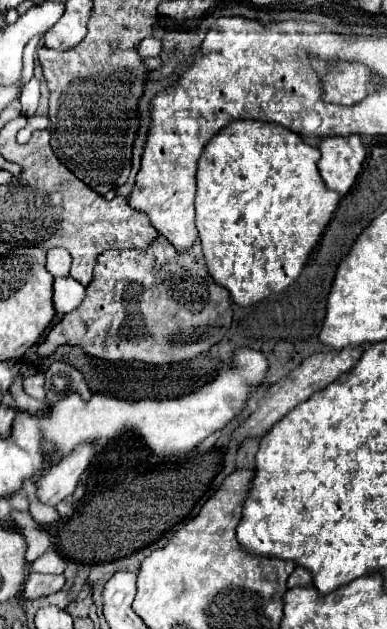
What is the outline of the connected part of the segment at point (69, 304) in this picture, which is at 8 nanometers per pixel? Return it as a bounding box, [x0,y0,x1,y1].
[54,276,86,314]

